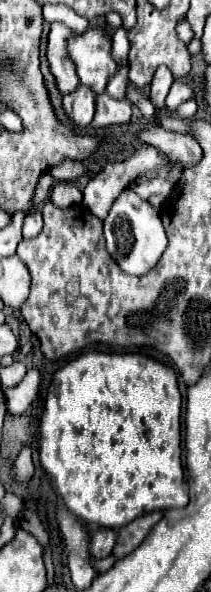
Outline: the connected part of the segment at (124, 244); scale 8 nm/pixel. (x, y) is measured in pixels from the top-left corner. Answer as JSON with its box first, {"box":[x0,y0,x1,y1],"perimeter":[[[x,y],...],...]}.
{"box":[105,188,167,276],"perimeter":[[[131,188],[123,190],[109,210],[109,216],[105,218],[105,240],[107,250],[115,258],[119,268],[133,276],[147,274],[157,264],[167,246],[167,236],[159,212],[147,200],[139,198]]]}

